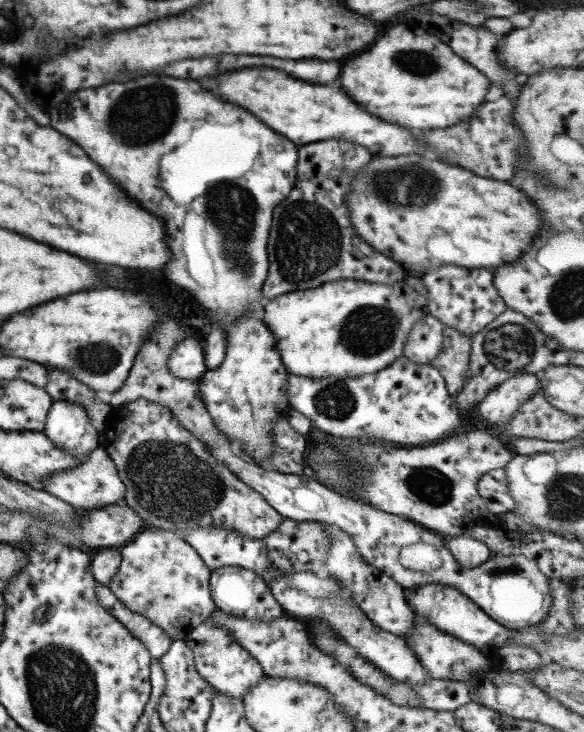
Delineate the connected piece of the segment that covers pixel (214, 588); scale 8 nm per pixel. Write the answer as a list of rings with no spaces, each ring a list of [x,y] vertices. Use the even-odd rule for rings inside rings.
[[[235,566],[217,568],[210,571],[208,589],[211,600],[214,602],[214,608],[225,614],[243,618],[258,618],[263,622],[286,615],[285,611],[277,604],[274,596],[271,596],[269,586],[253,571]]]

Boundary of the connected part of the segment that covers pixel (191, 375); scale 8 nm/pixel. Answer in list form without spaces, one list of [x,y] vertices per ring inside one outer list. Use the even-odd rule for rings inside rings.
[[[184,338],[171,349],[166,362],[167,368],[177,378],[199,380],[206,371],[203,353],[197,340]]]

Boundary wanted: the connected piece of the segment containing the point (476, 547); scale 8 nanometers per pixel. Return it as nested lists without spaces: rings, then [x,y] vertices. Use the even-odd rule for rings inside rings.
[[[456,534],[443,538],[444,548],[459,566],[471,568],[483,564],[491,555],[487,545],[468,535]]]

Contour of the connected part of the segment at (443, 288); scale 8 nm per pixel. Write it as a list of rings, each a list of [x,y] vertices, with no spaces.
[[[449,264],[425,272],[420,279],[427,292],[427,314],[469,338],[481,332],[486,324],[507,308],[493,287],[493,275],[488,269],[467,269]]]

